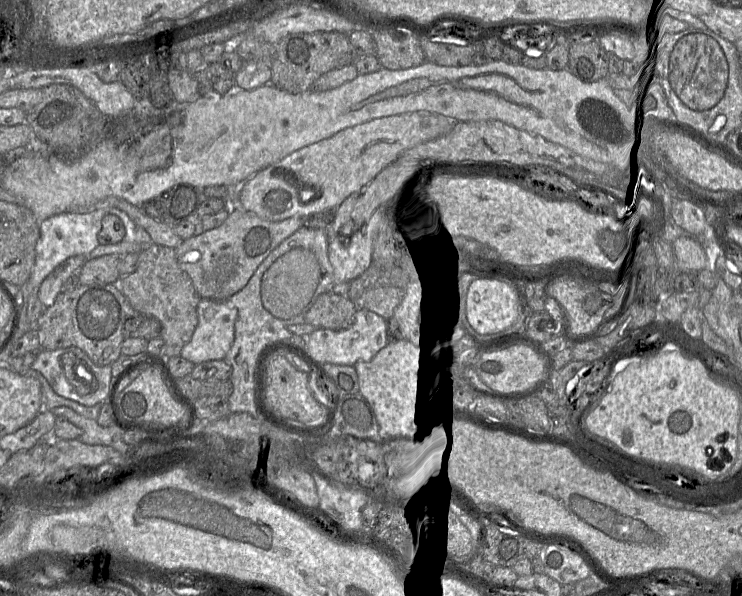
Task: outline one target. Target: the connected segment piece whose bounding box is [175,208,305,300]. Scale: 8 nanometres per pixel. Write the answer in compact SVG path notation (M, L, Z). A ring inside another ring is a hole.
M235 208L220 226L183 240L175 248L177 262L191 278L200 298L227 300L248 283L260 263L283 240L303 225L303 218L269 221Z

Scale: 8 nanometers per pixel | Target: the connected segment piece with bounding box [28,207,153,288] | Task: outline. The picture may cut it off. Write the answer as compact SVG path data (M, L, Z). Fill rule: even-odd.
M101 207L88 213L63 212L46 218L40 224L40 235L35 247L35 263L28 279L29 285L39 288L42 281L64 260L75 255L89 255L99 244L97 236L102 219L107 214L120 218L125 227L124 240L138 244L153 243L149 233L136 224L127 213L116 207Z

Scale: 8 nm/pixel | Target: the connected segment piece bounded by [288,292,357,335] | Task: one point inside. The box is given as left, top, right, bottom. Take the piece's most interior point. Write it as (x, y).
(330, 310)

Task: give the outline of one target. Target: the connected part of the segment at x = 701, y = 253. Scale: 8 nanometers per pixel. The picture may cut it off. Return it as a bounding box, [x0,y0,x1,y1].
[672,236,708,273]

